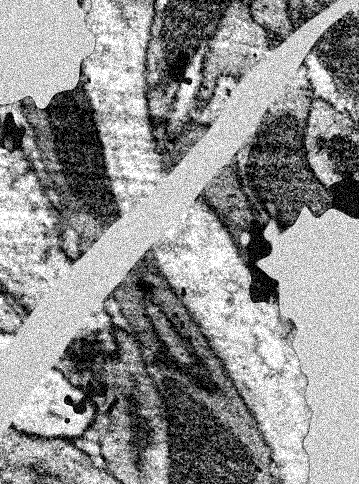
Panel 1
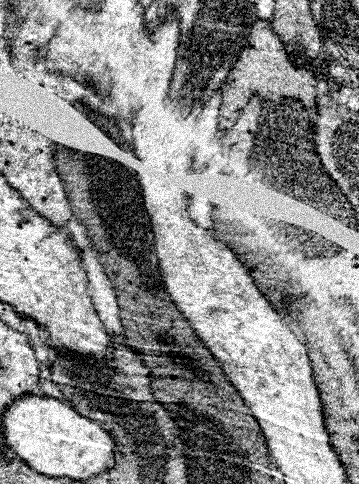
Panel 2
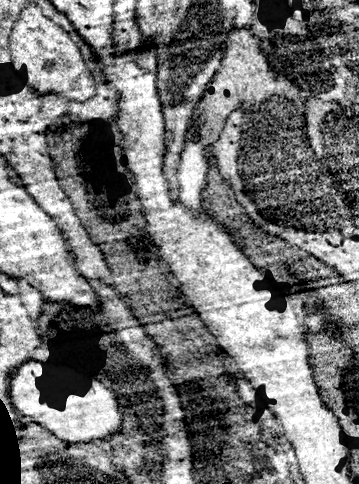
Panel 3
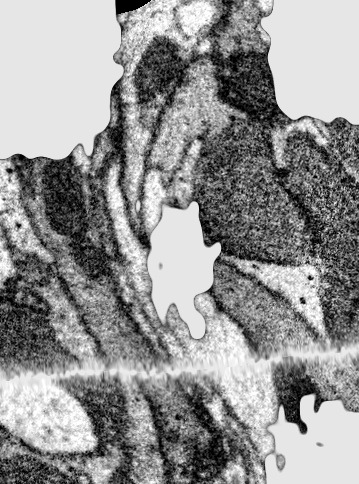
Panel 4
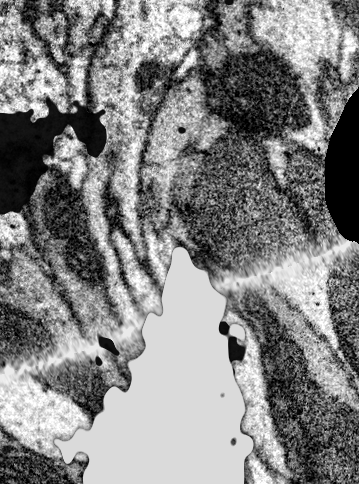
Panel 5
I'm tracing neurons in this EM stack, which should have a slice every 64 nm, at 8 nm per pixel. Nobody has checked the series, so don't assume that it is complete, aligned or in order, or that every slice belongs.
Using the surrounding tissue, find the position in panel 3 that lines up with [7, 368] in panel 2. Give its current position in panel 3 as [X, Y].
[0, 334]

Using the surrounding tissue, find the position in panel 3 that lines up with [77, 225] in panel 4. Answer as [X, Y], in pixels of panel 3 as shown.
[118, 212]

